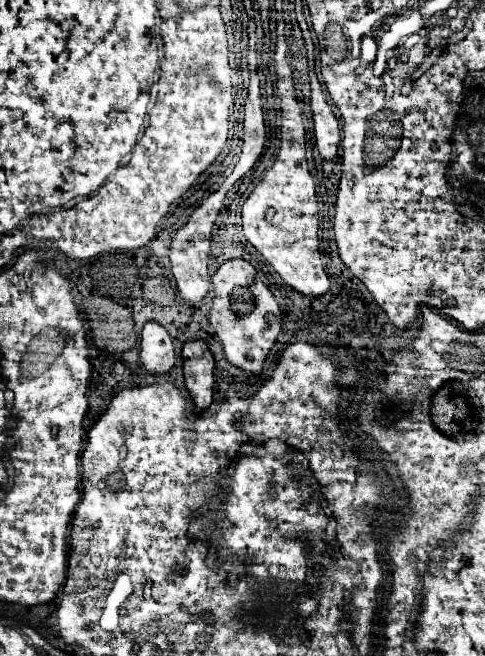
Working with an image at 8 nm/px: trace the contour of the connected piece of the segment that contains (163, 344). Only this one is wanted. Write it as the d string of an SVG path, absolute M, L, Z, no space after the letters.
M147 322L141 332L141 358L139 362L149 370L157 374L165 374L175 364L175 352L173 342L167 334L167 330L159 322Z

